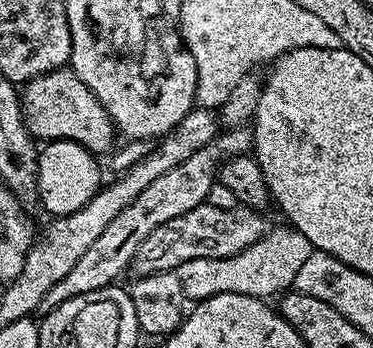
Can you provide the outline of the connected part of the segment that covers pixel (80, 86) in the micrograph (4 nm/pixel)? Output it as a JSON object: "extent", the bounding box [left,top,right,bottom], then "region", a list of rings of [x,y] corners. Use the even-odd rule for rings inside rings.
{"extent":[21,68,117,156],"region":[[[69,68],[51,70],[26,83],[21,90],[21,107],[27,131],[36,140],[70,140],[102,156],[117,139],[115,124],[105,107]]]}

